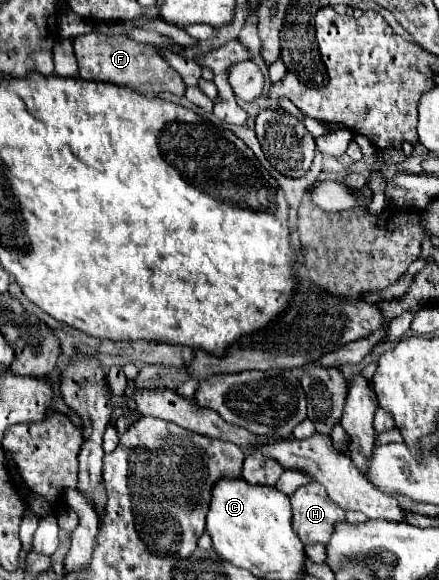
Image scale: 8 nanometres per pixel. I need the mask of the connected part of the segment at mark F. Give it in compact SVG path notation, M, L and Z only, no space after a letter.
M98 33L80 35L74 39L74 55L78 59L78 71L82 79L98 79L98 81L110 81L116 85L128 85L142 93L154 91L154 93L172 93L176 97L184 95L184 81L150 45L138 43L130 37L116 35L106 37Z

